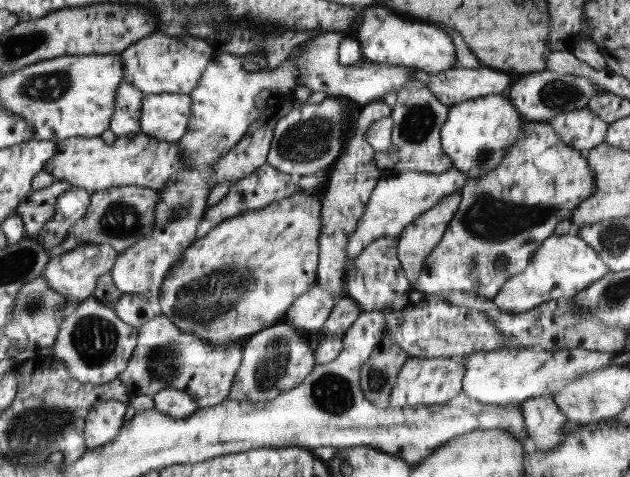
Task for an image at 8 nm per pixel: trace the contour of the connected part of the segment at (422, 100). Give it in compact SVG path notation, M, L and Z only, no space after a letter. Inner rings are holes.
M410 78L396 93L396 101L390 110L392 131L390 150L374 152L373 162L376 168L386 176L393 176L403 171L439 174L450 168L449 157L442 151L440 128L445 122L448 107L441 104L428 91L423 80Z

